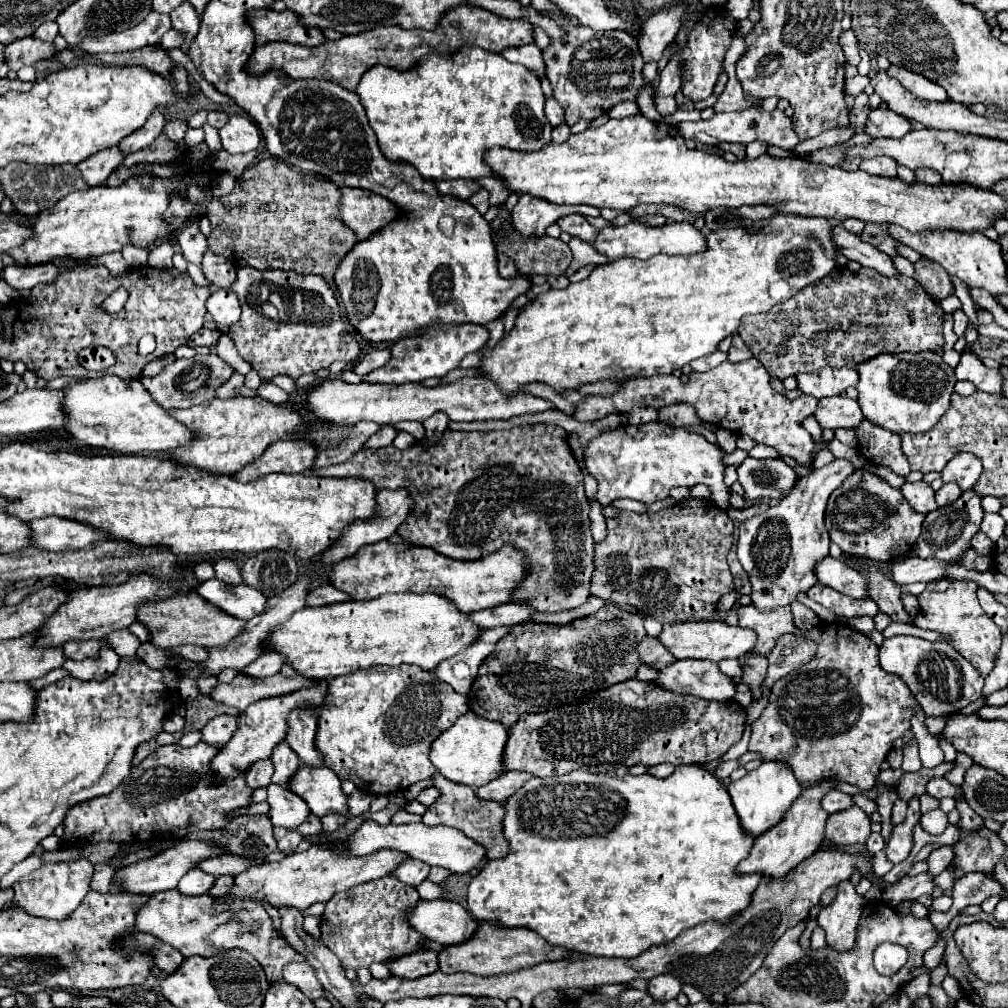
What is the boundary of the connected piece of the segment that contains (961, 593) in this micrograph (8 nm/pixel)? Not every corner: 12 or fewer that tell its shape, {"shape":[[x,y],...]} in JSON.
{"shape":[[972,581],[922,591],[916,625],[948,635],[982,675],[1002,633]]}

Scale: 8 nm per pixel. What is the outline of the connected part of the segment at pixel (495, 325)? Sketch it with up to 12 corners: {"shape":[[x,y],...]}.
{"shape":[[504,317],[486,323],[490,341],[482,351],[498,345],[504,335]]}

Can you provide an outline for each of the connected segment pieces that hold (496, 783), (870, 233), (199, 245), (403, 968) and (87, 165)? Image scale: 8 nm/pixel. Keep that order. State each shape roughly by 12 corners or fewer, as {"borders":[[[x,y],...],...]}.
{"borders":[[[506,771],[482,785],[476,795],[506,801],[532,775]],[[866,223],[862,241],[896,257],[898,243],[888,225]],[[198,221],[176,233],[188,263],[202,265],[208,249]],[[434,949],[388,961],[402,979],[418,979],[438,971]],[[110,147],[76,167],[88,185],[102,185],[124,155]]]}

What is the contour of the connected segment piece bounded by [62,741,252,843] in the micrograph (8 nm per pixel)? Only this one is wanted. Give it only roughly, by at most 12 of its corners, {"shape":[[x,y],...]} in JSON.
{"shape":[[162,745],[64,819],[68,841],[224,829],[252,805],[216,745]]}

